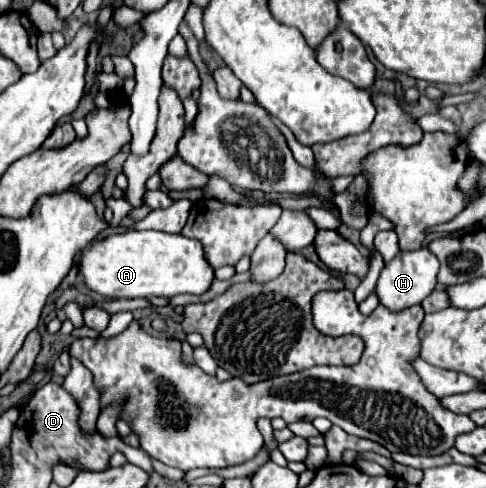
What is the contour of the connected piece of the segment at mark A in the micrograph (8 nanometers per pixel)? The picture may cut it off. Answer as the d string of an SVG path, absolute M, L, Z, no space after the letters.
M129 230L83 248L79 272L85 284L107 298L173 298L177 294L205 294L215 280L215 268L203 254L203 244L183 234Z

